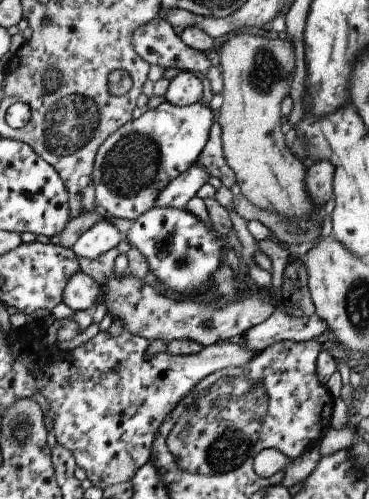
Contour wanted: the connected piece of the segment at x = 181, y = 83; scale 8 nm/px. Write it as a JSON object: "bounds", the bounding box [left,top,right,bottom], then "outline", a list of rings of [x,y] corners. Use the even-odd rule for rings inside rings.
{"bounds":[163,71,202,106],"outline":[[[181,71],[170,81],[163,95],[172,105],[184,106],[196,103],[202,99],[200,77],[192,72]]]}

